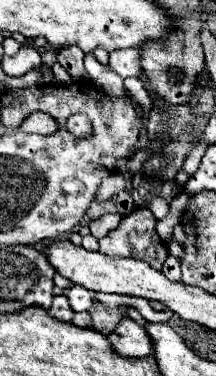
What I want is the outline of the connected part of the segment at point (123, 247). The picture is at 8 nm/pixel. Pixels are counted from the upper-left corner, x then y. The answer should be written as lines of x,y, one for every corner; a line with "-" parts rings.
137,208
133,214
121,218
119,226
99,240
99,252
113,258
143,260
155,270
161,270
167,248
155,232
155,216
149,208

